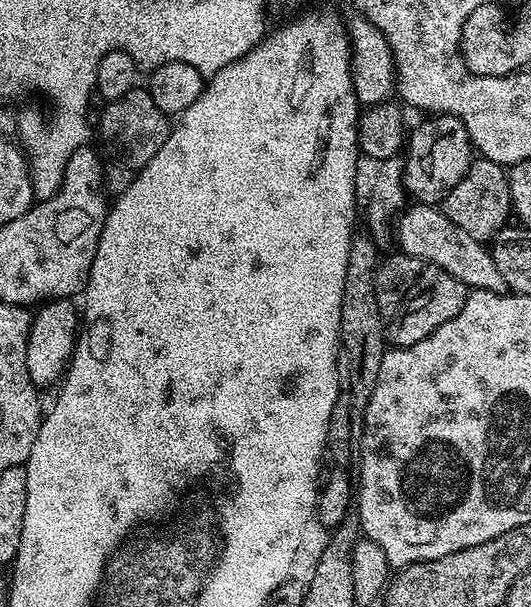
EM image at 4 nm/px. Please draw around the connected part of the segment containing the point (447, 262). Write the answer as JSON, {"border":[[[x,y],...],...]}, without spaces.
{"border":[[[413,203],[396,218],[395,241],[398,241],[400,252],[415,255],[426,265],[434,265],[447,275],[455,275],[470,290],[486,289],[492,293],[504,293],[507,286],[499,267],[495,267],[492,252],[482,242],[471,239],[467,231],[455,227],[451,219],[441,212],[440,208],[431,205]]]}

